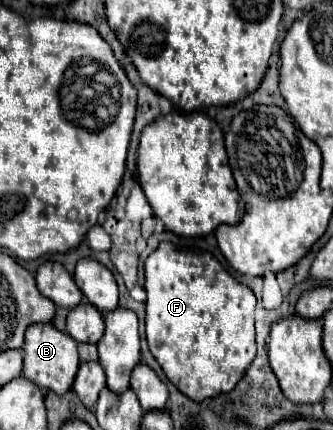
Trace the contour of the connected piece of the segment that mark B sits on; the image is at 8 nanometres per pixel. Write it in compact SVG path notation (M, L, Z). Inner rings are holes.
M32 323L26 329L24 371L22 371L26 379L32 379L42 389L50 389L50 391L56 391L58 395L62 395L72 387L78 367L80 367L80 361L78 361L76 341L68 333L58 331L52 323L38 323L38 325Z

